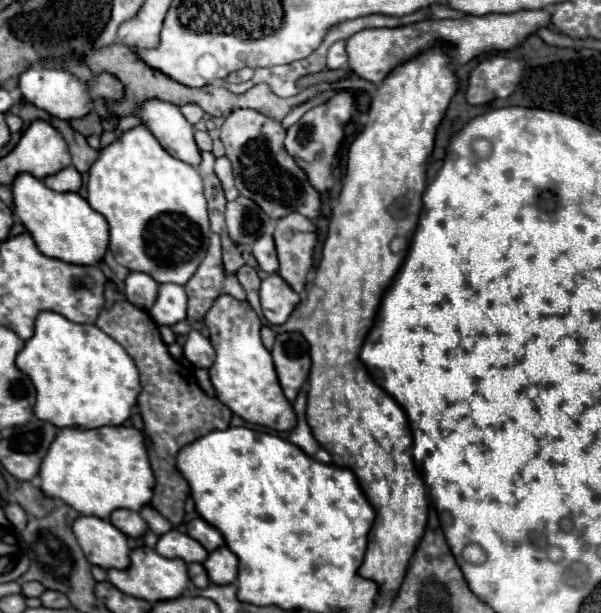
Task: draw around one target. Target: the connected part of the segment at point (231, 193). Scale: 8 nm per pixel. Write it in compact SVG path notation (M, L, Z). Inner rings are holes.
M226 156L218 158L216 160L216 174L224 186L224 192L226 192L226 198L228 200L236 200L240 196L240 192L236 190L236 184L234 184L234 174L232 174L232 164Z

